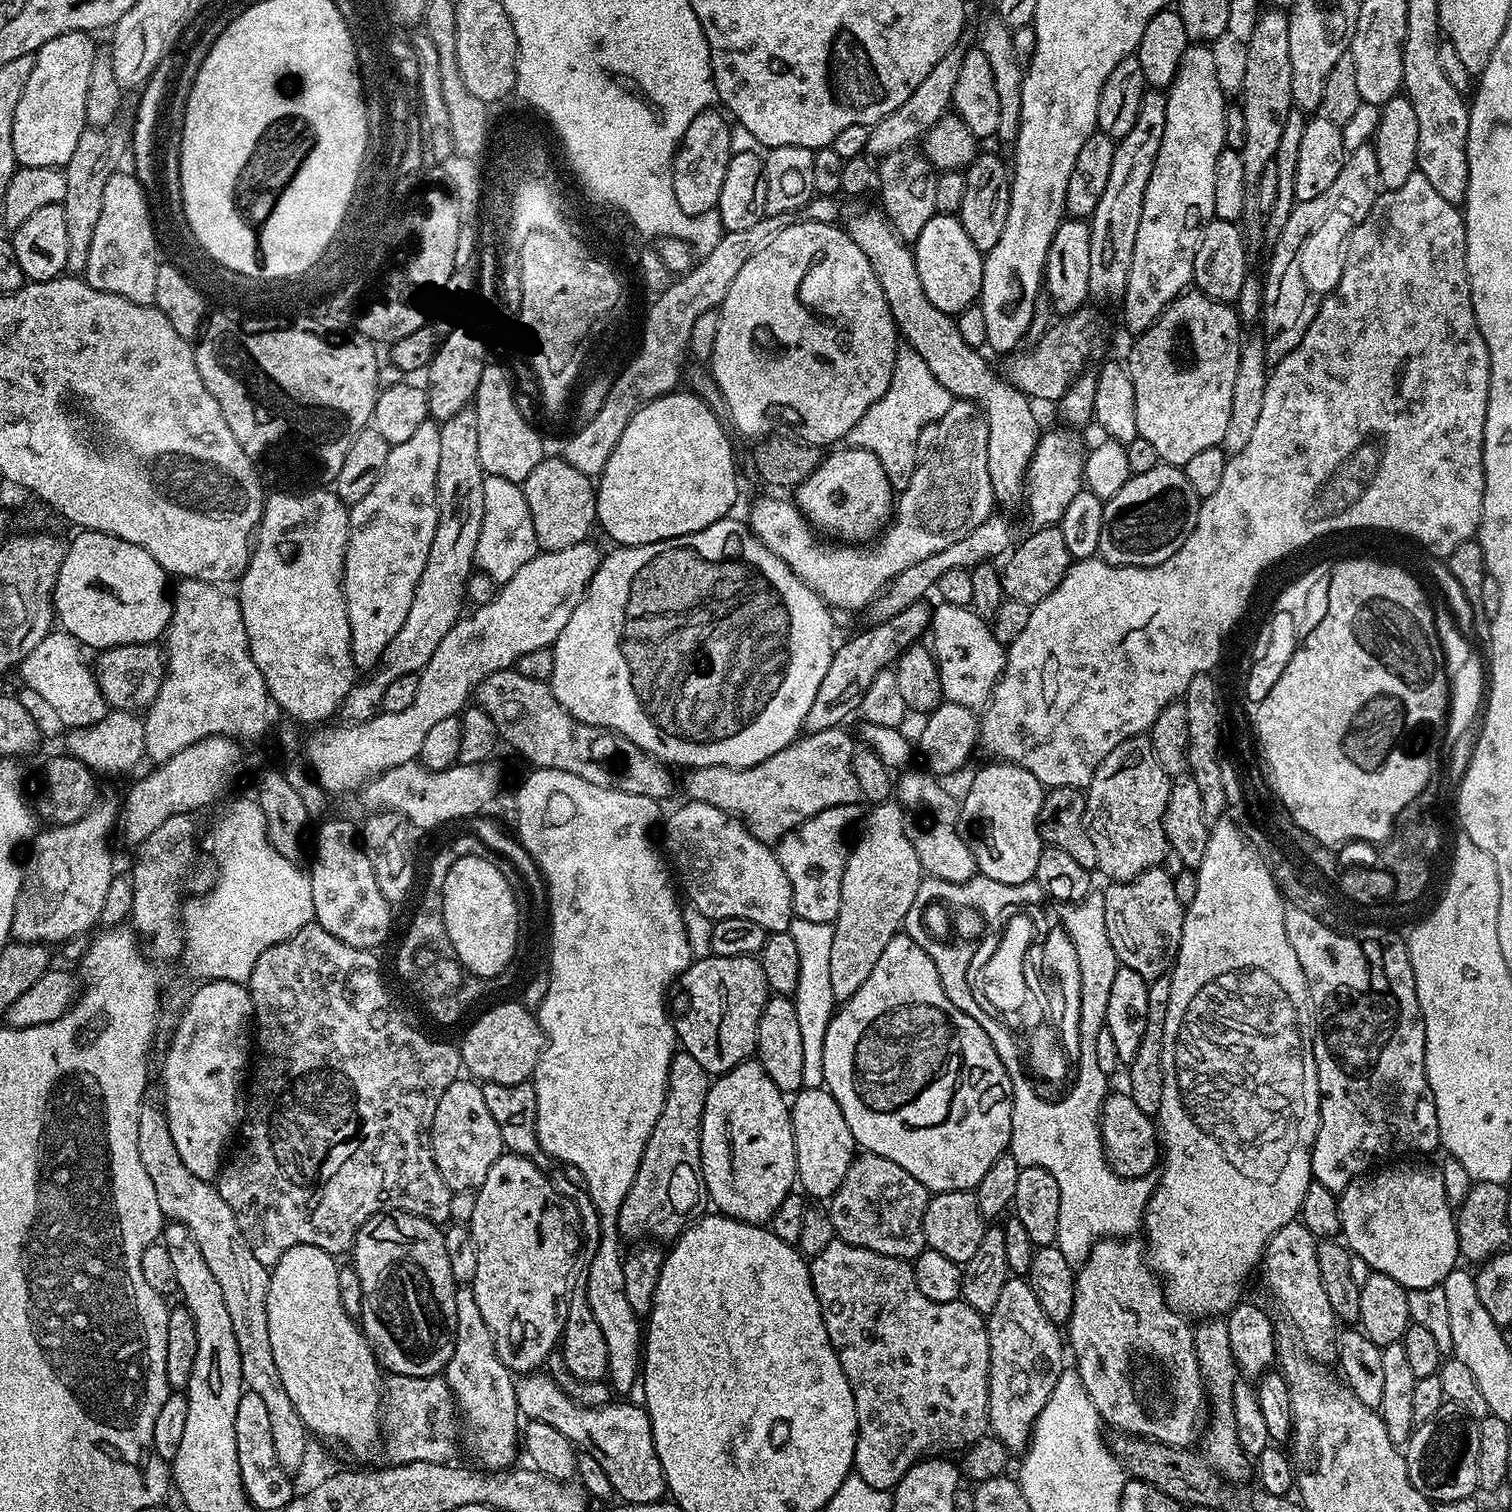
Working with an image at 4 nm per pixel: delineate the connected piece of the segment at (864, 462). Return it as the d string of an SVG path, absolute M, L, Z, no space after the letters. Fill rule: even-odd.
M842 447L821 459L809 478L794 490L794 502L817 531L860 544L871 541L889 523L894 512L894 489L874 454L865 448Z

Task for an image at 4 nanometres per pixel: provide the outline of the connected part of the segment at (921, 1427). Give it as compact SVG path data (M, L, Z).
M837 1238L837 1239L834 1239L834 1240L832 1240L832 1241L831 1241L831 1242L830 1242L830 1246L826 1246L826 1250L822 1250L822 1254L818 1254L818 1255L817 1255L817 1256L813 1256L813 1257L811 1257L811 1260L810 1260L810 1271L811 1271L811 1273L812 1273L812 1285L813 1285L813 1286L814 1286L814 1294L815 1294L815 1295L816 1295L816 1297L817 1297L817 1298L818 1298L818 1306L819 1306L819 1307L820 1307L820 1309L821 1309L821 1310L822 1310L822 1318L823 1318L823 1319L824 1319L824 1321L825 1321L825 1322L826 1322L826 1334L827 1334L827 1335L828 1335L828 1337L829 1337L829 1338L830 1338L830 1342L831 1342L831 1343L832 1343L832 1345L833 1345L833 1346L834 1346L834 1350L835 1350L835 1351L836 1351L836 1353L837 1353L837 1354L838 1354L838 1362L842 1362L842 1370L843 1370L843 1371L844 1371L844 1373L845 1373L845 1374L846 1374L846 1378L847 1378L847 1379L848 1379L848 1381L849 1381L849 1382L850 1382L850 1390L851 1390L851 1391L852 1391L852 1393L853 1393L853 1394L854 1394L854 1406L855 1406L855 1407L856 1407L856 1462L855 1462L855 1465L854 1465L854 1472L855 1472L855 1475L857 1475L857 1476L860 1476L860 1477L861 1477L861 1478L862 1478L862 1482L867 1482L867 1483L868 1483L868 1484L869 1484L869 1485L870 1485L870 1486L874 1486L874 1487L875 1487L875 1488L877 1488L877 1489L878 1489L878 1490L882 1490L882 1491L883 1491L883 1492L886 1492L886 1491L889 1491L889 1490L892 1490L892 1489L893 1489L893 1488L894 1488L894 1487L896 1487L896 1484L897 1484L897 1483L898 1483L898 1481L900 1481L900 1479L902 1479L902 1477L903 1477L903 1476L904 1476L904 1475L906 1475L906 1474L907 1474L907 1473L908 1473L908 1472L909 1472L909 1471L910 1471L910 1470L911 1470L911 1469L912 1469L912 1468L913 1468L913 1466L915 1466L915 1465L916 1465L916 1463L918 1463L918 1462L919 1462L919 1460L926 1460L926 1459L929 1459L929 1458L940 1458L940 1457L943 1457L943 1456L944 1456L944 1455L945 1455L945 1454L952 1454L952 1453L948 1453L948 1452L956 1452L956 1451L957 1451L957 1452L956 1452L956 1453L959 1453L959 1452L960 1452L960 1451L961 1451L961 1450L963 1450L963 1449L966 1449L966 1448L969 1448L969 1446L971 1446L971 1445L972 1445L972 1444L973 1444L973 1443L974 1443L974 1442L978 1442L978 1438L982 1438L982 1437L983 1437L983 1436L985 1436L985 1435L986 1435L986 1433L987 1433L987 1432L988 1432L988 1431L989 1431L989 1427L988 1427L988 1403L989 1403L989 1402L990 1402L990 1394L989 1394L989 1393L988 1393L988 1375L989 1375L989 1374L990 1374L990 1342L989 1342L989 1341L988 1341L988 1325L987 1325L987 1323L986 1323L986 1320L985 1320L985 1317L984 1317L984 1316L983 1316L983 1315L982 1315L982 1314L981 1314L981 1313L980 1313L980 1312L979 1312L979 1311L978 1311L978 1310L974 1310L974 1309L973 1309L973 1308L971 1308L971 1306L969 1306L969 1305L968 1305L968 1304L967 1304L967 1303L966 1303L966 1301L964 1301L964 1299L963 1299L963 1298L961 1298L961 1299L958 1299L958 1300L955 1300L955 1301L954 1301L954 1302L946 1302L946 1303L945 1303L945 1304L939 1304L939 1303L938 1303L938 1302L930 1302L930 1298L926 1298L926 1294L922 1294L922 1290L918 1290L918 1282L914 1282L914 1270L913 1270L913 1269L912 1269L912 1265L911 1265L911 1263L909 1263L909 1261L906 1261L906 1260L899 1260L899 1259L898 1259L898 1258L890 1258L890 1257L889 1257L889 1256L887 1256L887 1255L886 1255L886 1254L874 1254L874 1250L866 1250L866 1249L865 1249L865 1248L859 1248L859 1247L858 1247L858 1246L854 1246L854 1245L853 1245L853 1244L847 1244L847 1243L846 1243L846 1241L844 1241L844 1240L842 1240L842 1239L839 1239L839 1238Z

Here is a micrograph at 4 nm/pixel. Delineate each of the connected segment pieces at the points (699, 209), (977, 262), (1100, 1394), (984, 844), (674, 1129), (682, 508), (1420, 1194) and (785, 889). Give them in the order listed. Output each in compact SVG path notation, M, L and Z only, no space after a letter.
M709 110L698 114L690 126L686 126L686 134L680 140L676 156L672 160L672 185L674 198L678 198L678 206L686 210L688 216L706 216L716 208L718 198L722 194L722 181L726 179L726 166L732 157L731 127L729 121Z
M938 214L930 218L922 234L918 234L914 241L914 255L922 290L926 290L926 298L930 298L938 310L958 314L977 303L982 290L984 256L976 249L974 242L970 242L955 215Z
M1109 1238L1092 1245L1090 1254L1077 1271L1074 1308L1066 1325L1066 1340L1071 1355L1072 1352L1076 1355L1074 1367L1082 1378L1082 1386L1086 1386L1086 1394L1100 1411L1105 1425L1169 1447L1186 1448L1192 1444L1190 1442L1198 1434L1196 1422L1206 1397L1194 1352L1194 1330L1187 1322L1190 1323L1169 1306L1163 1285L1152 1271L1141 1241Z
M988 762L985 768L976 772L972 785L968 788L964 800L960 804L960 818L963 831L970 850L974 854L974 862L979 875L994 878L994 882L1017 884L1035 877L1038 870L1038 858L1042 851L1040 839L1040 807L1044 801L1045 787L1020 764L1007 762Z
M677 1051L670 1062L668 1093L662 1114L646 1142L630 1194L626 1194L626 1202L622 1202L620 1207L618 1226L621 1237L628 1239L629 1236L636 1241L651 1238L656 1242L672 1242L685 1228L705 1215L706 1193L704 1178L700 1175L700 1135L709 1083L710 1073L698 1066L689 1052Z
M673 390L660 396L656 400L651 400L649 404L643 404L630 418L626 430L622 430L622 438L618 438L618 446L610 454L606 466L600 472L596 489L596 524L604 527L604 532L616 546L642 546L650 542L662 542L666 538L678 538L686 534L694 534L698 530L706 530L714 522L725 519L728 512L736 504L736 460L732 457L732 444L728 441L728 436L724 433L724 428L720 425L721 417L713 412L712 407L700 399L691 390Z
M1400 1162L1397 1168L1384 1166L1359 1176L1338 1196L1342 1240L1352 1255L1368 1263L1371 1271L1386 1274L1386 1278L1394 1278L1394 1282L1409 1290L1443 1285L1444 1279L1457 1267L1460 1256L1456 1218L1446 1198L1443 1171L1428 1164L1412 1163L1416 1162Z
M688 800L681 808L676 808L669 814L668 821L664 824L664 848L665 853L668 851L672 855L671 867L674 872L676 867L675 875L682 892L684 887L685 894L689 896L687 899L706 918L713 922L722 918L750 918L750 922L758 922L758 926L762 926L768 934L791 929L794 913L790 878L786 878L786 870L782 870L782 862L778 862L775 851L754 838L752 831L738 817L718 806Z

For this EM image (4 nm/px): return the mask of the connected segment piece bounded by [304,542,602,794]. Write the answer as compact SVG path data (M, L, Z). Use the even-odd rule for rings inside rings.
M585 542L566 546L566 550L541 551L530 562L526 562L526 566L522 566L522 570L514 574L514 578L503 581L494 602L472 610L469 616L467 613L456 621L446 638L442 638L433 657L419 671L417 697L406 710L398 710L397 713L380 710L368 720L345 723L345 728L325 727L323 730L313 731L316 733L309 738L304 752L308 755L306 764L316 783L329 794L352 791L355 793L373 776L380 776L394 766L402 766L402 762L417 759L427 732L435 724L442 722L442 718L457 715L465 707L464 699L467 696L469 699L477 684L481 684L490 674L511 669L522 654L530 654L530 650L542 650L555 645L558 634L562 634L562 626L566 626L566 622L570 622L570 614L574 614L574 606L578 606L578 602L584 597L584 591L594 578L601 559L602 552L599 552L592 542Z

